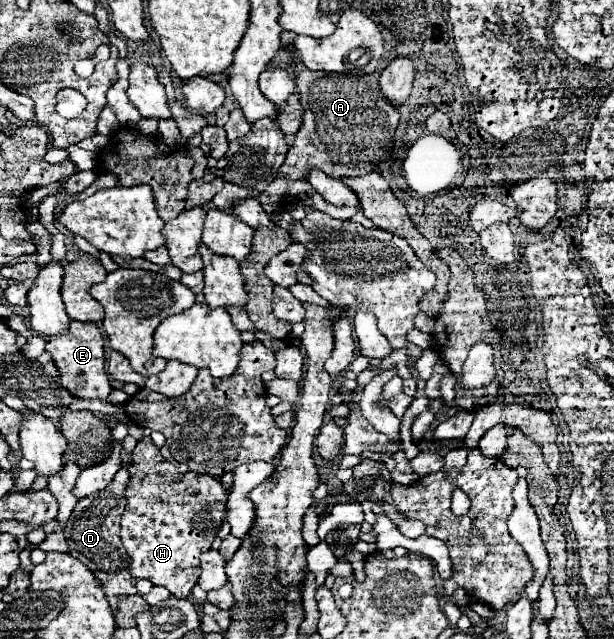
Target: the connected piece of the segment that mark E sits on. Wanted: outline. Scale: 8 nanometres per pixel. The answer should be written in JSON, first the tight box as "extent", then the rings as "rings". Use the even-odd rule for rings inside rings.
{"extent":[46,320,112,400],"rings":[[[72,320],[70,322],[70,332],[64,336],[54,336],[48,338],[46,350],[52,354],[52,360],[60,372],[60,382],[72,396],[76,398],[96,398],[96,400],[106,400],[108,394],[112,392],[108,374],[106,374],[104,359],[104,340],[94,322],[80,322]]]}

